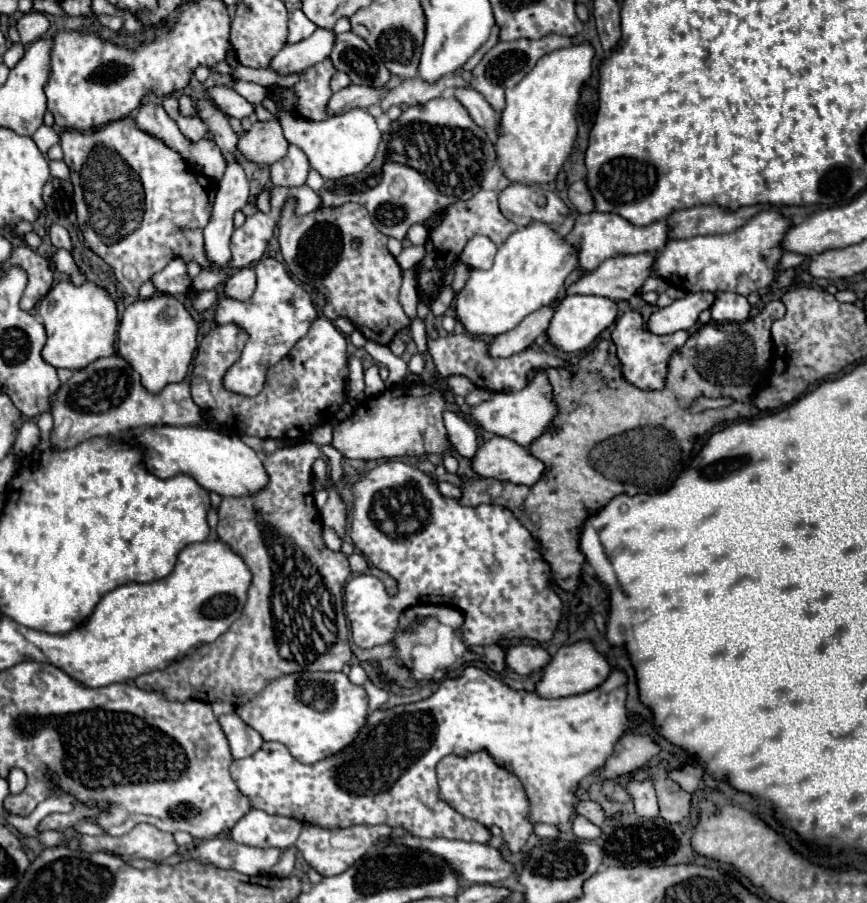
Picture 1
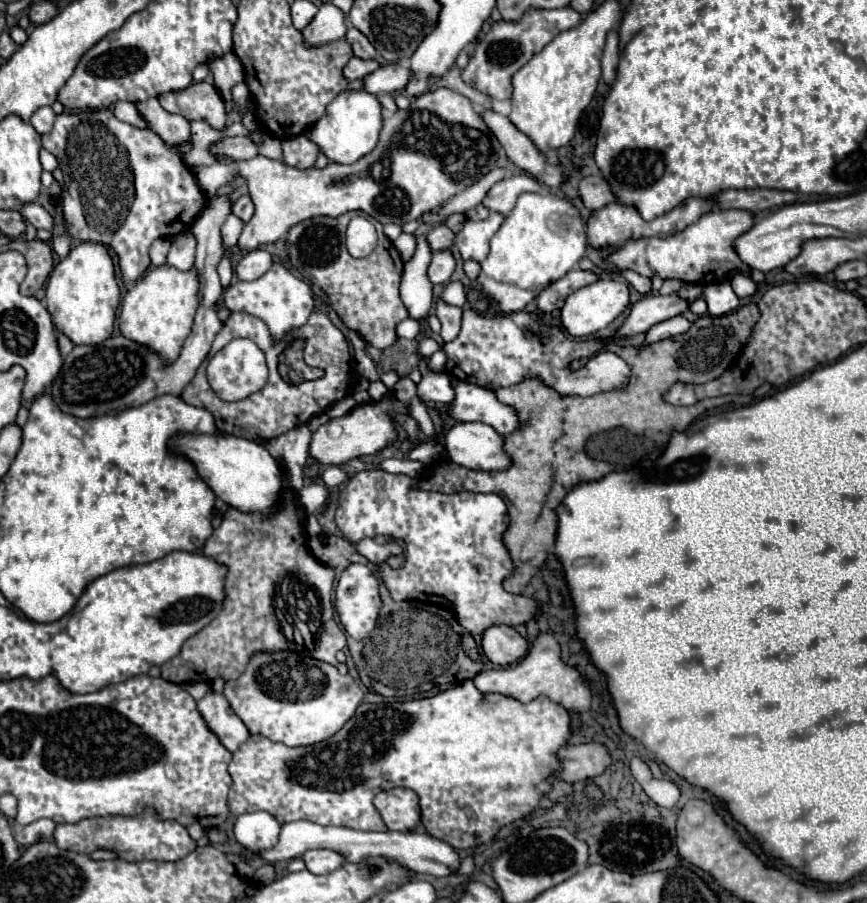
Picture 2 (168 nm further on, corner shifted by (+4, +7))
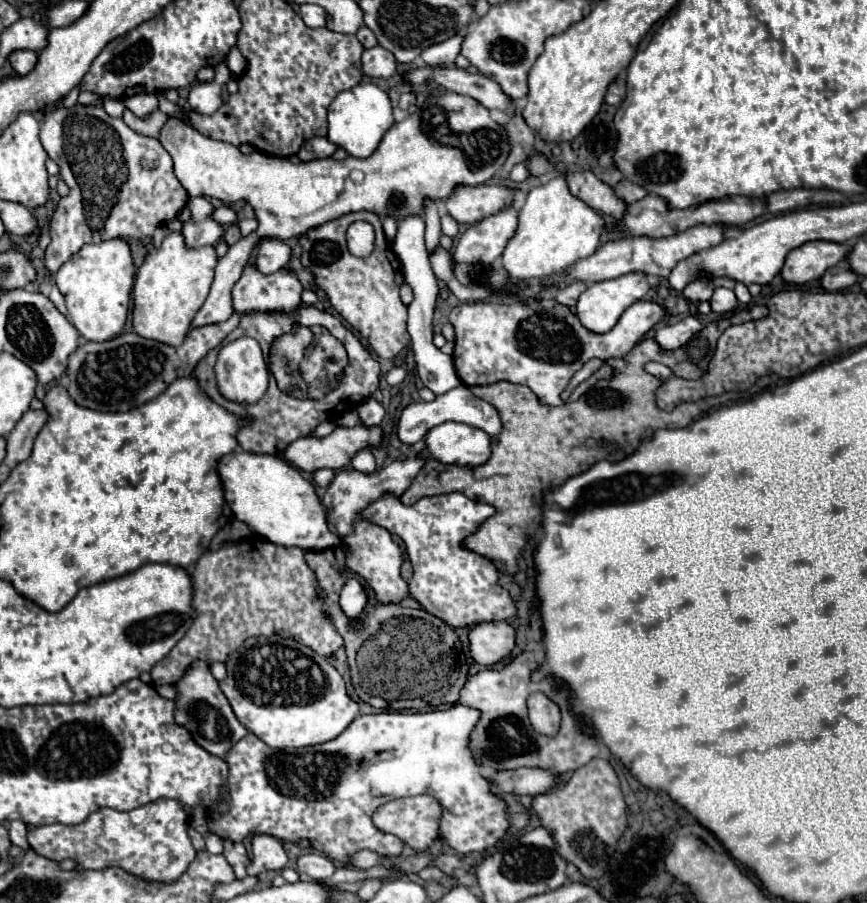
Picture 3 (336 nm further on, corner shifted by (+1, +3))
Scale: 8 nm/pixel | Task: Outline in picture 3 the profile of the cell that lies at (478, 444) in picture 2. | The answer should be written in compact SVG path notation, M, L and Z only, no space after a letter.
M453 421L433 427L425 435L425 445L431 457L447 465L481 465L483 461L487 461L487 457L491 457L491 439L487 433L483 433L481 429L471 429L469 425L463 425L463 423L453 423Z

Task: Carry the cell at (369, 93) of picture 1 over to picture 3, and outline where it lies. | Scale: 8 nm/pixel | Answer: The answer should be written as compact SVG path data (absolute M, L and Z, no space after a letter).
M419 67L419 69L413 69L407 75L407 79L409 79L409 83L423 83L423 81L433 79L449 91L475 97L487 109L499 109L507 117L515 115L515 101L509 99L495 81L491 81L489 77L485 77L481 73L471 73L471 71L465 71L459 67L453 67L453 69Z

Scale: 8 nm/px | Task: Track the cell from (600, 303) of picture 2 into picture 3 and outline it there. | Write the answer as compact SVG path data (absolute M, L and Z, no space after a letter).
M627 273L623 277L611 279L611 281L601 281L601 283L593 283L587 287L587 291L579 297L577 301L577 315L581 319L581 323L591 329L593 333L607 333L613 329L613 325L619 321L621 313L633 305L635 301L643 299L647 295L647 291L651 289L649 277L645 273Z

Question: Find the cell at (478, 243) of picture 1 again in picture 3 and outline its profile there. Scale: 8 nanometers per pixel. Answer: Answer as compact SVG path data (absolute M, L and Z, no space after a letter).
M509 205L499 213L485 217L483 221L469 227L461 235L457 245L451 249L453 263L471 263L471 265L497 263L515 231L517 231L517 209Z

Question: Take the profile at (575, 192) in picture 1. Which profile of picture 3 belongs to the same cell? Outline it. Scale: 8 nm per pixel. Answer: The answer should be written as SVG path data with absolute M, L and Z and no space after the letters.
M629 179L619 181L617 187L615 187L615 193L619 193L619 197L623 197L623 201L627 201L629 205L639 201L639 199L643 199L647 195L647 191L641 185L637 185L637 183L629 181Z

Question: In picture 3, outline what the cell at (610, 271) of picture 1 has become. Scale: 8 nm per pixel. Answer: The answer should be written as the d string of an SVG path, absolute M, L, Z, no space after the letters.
M575 281L575 283L571 283L571 285L563 287L563 289L557 289L557 291L555 291L555 299L557 299L559 303L575 309L575 303L577 303L579 295L585 291L585 287L587 287L587 285L585 285L583 281Z

